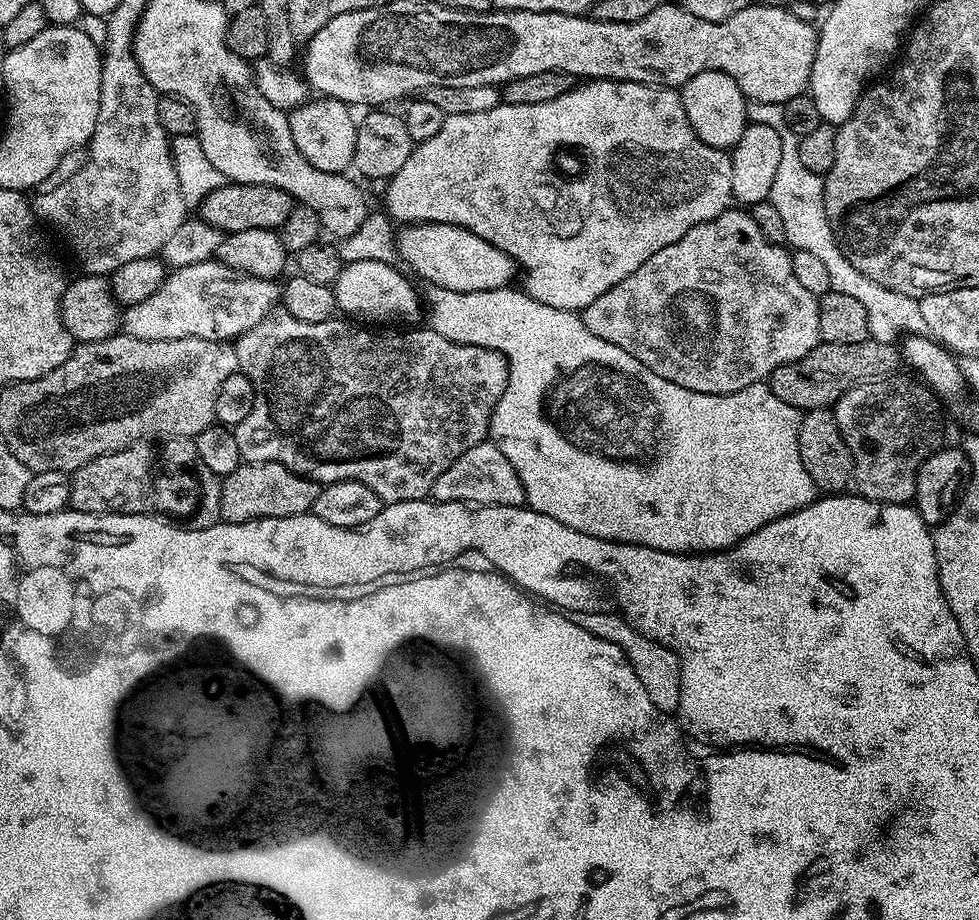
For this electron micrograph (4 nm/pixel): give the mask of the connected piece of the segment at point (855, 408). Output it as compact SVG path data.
M893 374L890 376L880 376L877 380L867 380L858 386L854 386L850 390L846 390L846 394L842 394L836 400L834 411L836 413L836 421L838 422L838 430L842 434L842 438L846 442L846 446L852 455L852 478L854 488L861 496L865 496L868 500L873 500L879 504L912 504L916 499L916 479L918 478L918 470L922 466L922 462L931 454L941 447L942 440L936 435L940 432L940 406L941 401L938 399L924 380L917 378L915 375L900 376L901 374Z

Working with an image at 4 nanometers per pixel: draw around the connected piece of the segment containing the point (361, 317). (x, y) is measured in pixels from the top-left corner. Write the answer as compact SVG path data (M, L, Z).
M349 260L343 265L336 279L331 285L336 299L336 307L345 317L356 322L363 322L368 326L384 326L380 324L396 324L392 326L412 326L422 316L422 296L416 293L416 288L395 268L395 263L387 260Z

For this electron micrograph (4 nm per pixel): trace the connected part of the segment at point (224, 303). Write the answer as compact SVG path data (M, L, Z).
M213 258L169 271L163 286L154 290L154 294L144 302L127 305L122 312L122 332L143 340L197 336L232 342L242 333L253 331L256 324L277 307L281 296L276 280L243 275Z

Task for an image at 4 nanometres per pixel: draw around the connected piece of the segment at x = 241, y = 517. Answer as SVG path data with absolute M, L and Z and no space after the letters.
M242 462L230 475L220 481L222 506L220 519L225 524L245 524L262 518L286 518L311 513L314 498L318 498L321 485L291 472L278 462Z

